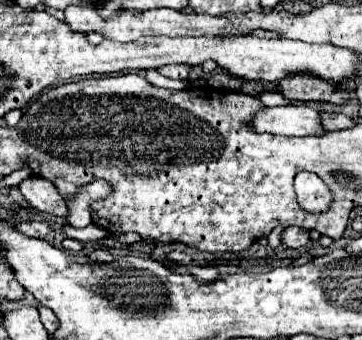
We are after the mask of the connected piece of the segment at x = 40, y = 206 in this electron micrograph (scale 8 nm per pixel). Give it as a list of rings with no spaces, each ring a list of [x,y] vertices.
[[[29,177],[19,183],[19,189],[33,209],[53,213],[59,217],[67,217],[67,205],[63,197],[59,197],[59,191],[55,189],[51,181],[43,177]]]

